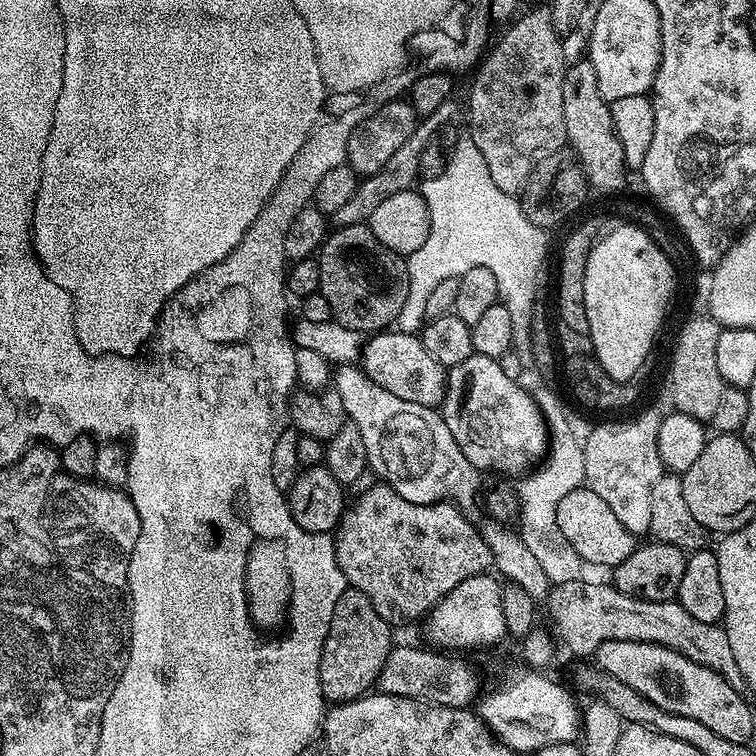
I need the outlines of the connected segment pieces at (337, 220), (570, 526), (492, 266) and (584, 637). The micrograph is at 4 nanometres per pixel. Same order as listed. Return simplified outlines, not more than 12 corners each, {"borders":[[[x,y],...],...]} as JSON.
{"borders":[[[456,100],[423,117],[381,171],[363,177],[331,213],[335,227],[372,211],[419,177],[426,143],[456,114]],[[586,486],[558,502],[562,538],[585,565],[611,570],[637,533]],[[474,158],[418,191],[429,238],[406,257],[395,331],[419,333],[426,298],[466,270],[494,274],[526,329],[544,239]],[[587,578],[546,597],[576,658],[661,644],[745,687],[720,624]]]}

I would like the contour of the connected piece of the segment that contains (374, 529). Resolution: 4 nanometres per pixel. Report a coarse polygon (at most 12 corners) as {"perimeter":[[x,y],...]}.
{"perimeter":[[383,482],[336,561],[390,626],[427,617],[492,552],[451,502]]}

